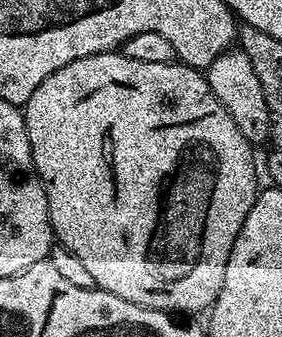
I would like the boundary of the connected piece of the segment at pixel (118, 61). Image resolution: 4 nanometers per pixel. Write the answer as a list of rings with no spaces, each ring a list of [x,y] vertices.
[[[120,51],[97,53],[76,59],[76,63],[68,63],[60,67],[60,71],[48,75],[48,79],[32,91],[32,99],[26,101],[24,116],[32,164],[48,199],[48,215],[57,244],[72,251],[72,255],[84,263],[95,286],[112,295],[120,295],[120,299],[128,299],[128,303],[161,309],[171,315],[209,310],[220,295],[220,287],[224,287],[224,267],[228,267],[232,243],[236,243],[236,235],[240,235],[240,227],[244,227],[244,219],[248,219],[248,211],[252,211],[252,203],[258,198],[260,169],[254,166],[251,141],[240,131],[232,115],[224,111],[220,99],[212,95],[212,87],[208,87],[205,76],[190,65],[174,61],[144,63],[141,59],[128,59]]]

